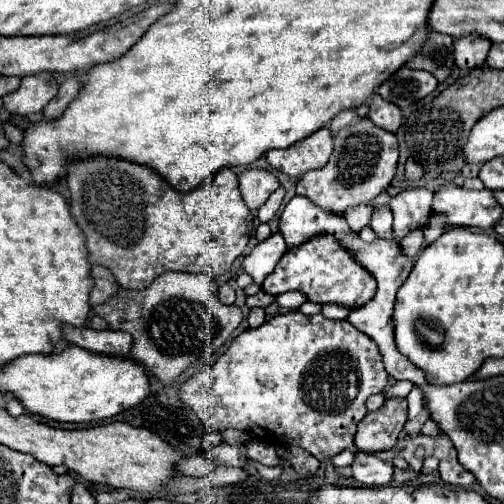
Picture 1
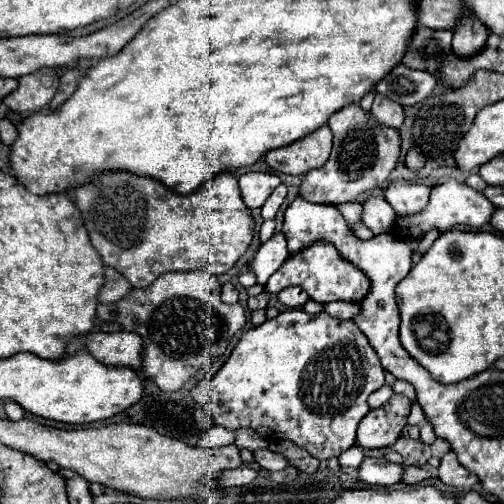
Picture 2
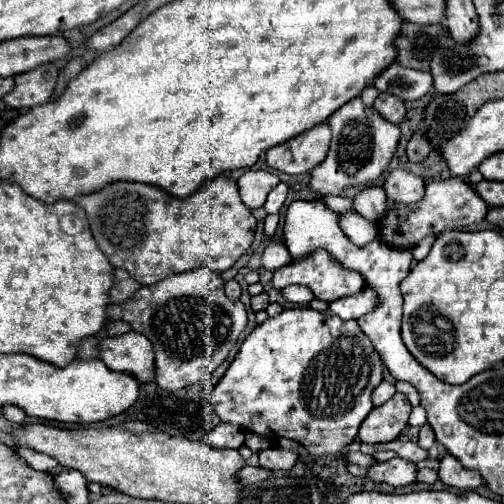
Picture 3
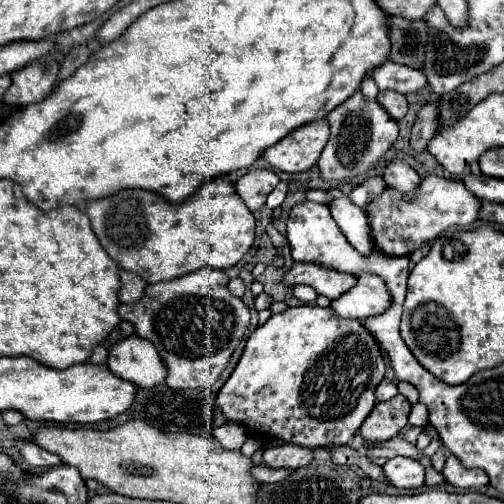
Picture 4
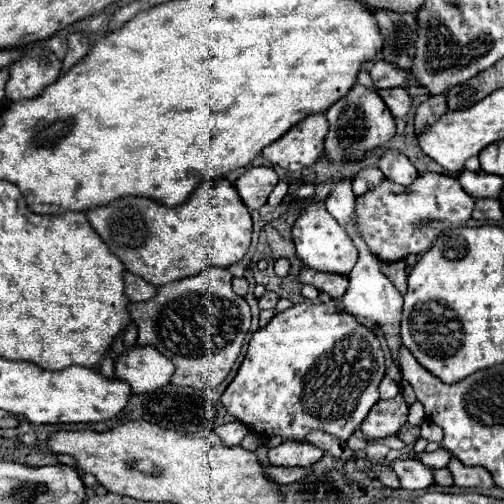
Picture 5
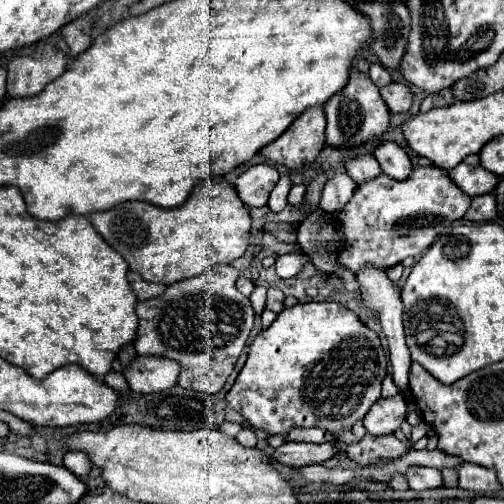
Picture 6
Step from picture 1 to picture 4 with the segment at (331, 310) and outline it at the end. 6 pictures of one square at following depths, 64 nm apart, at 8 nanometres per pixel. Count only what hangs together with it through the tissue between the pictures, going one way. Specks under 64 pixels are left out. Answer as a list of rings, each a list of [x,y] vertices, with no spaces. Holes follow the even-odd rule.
[[[358,280],[356,288],[332,300],[332,310],[342,318],[364,320],[366,316],[384,312],[388,304],[390,304],[390,296],[382,280]]]

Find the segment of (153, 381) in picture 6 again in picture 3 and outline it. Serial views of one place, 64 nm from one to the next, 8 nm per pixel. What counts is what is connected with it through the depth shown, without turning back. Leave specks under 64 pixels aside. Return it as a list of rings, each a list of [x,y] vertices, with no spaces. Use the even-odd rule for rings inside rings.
[[[128,332],[122,336],[100,338],[100,360],[116,372],[130,372],[140,382],[154,380],[152,376],[152,344],[146,336]]]

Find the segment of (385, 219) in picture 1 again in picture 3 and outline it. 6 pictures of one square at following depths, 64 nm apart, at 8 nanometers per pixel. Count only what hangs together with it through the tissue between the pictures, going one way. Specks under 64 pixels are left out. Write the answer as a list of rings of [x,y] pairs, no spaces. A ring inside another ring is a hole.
[[[372,186],[364,192],[360,192],[356,198],[354,198],[354,208],[356,212],[360,212],[366,220],[374,222],[376,226],[380,224],[382,216],[386,214],[388,210],[388,204],[386,204],[386,196],[384,196],[384,188],[382,186]]]

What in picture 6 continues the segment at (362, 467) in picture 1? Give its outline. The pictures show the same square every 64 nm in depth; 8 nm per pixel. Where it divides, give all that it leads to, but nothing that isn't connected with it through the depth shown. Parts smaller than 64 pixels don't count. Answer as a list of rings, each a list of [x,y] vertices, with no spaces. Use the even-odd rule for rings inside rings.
[[[412,466],[406,470],[404,478],[408,480],[408,486],[412,490],[428,490],[428,488],[436,488],[436,486],[442,486],[442,476],[440,476],[440,470],[436,468],[426,468],[426,466]]]

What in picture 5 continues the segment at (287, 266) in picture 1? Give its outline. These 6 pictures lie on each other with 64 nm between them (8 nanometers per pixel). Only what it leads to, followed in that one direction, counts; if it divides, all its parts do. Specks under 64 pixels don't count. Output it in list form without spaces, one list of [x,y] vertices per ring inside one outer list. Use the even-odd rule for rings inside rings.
[[[302,268],[298,274],[298,280],[302,284],[316,286],[320,292],[330,294],[332,298],[340,298],[348,290],[348,276],[342,274],[328,274],[328,272],[318,272],[314,268]]]

